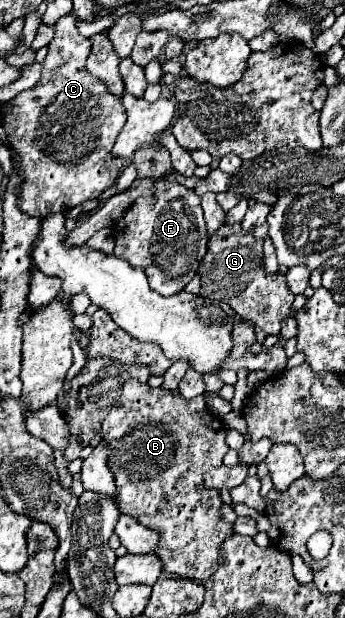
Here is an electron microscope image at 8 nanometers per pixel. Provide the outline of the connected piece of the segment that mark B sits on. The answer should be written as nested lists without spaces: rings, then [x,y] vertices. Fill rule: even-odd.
[[[133,378],[123,384],[117,404],[103,420],[101,434],[109,444],[107,466],[111,468],[117,484],[115,502],[123,514],[133,516],[137,522],[143,522],[159,532],[159,546],[155,548],[155,554],[163,560],[163,568],[167,572],[181,578],[205,582],[219,564],[221,544],[233,536],[233,524],[225,522],[219,512],[223,506],[219,492],[203,486],[203,474],[213,466],[221,466],[223,456],[229,452],[225,432],[227,426],[205,406],[203,396],[187,400],[181,394],[151,388],[149,384],[141,384]]]

